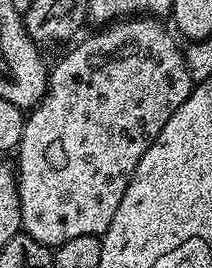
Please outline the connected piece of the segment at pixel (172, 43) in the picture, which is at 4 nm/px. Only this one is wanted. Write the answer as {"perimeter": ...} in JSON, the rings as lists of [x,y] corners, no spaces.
{"perimeter":[[[131,17],[120,19],[109,25],[103,26],[95,35],[87,37],[83,43],[75,42],[70,52],[59,61],[58,64],[51,66],[48,71],[48,86],[46,96],[26,115],[24,125],[24,137],[20,137],[20,145],[16,152],[16,174],[18,177],[18,192],[20,193],[20,213],[22,214],[22,231],[32,236],[36,241],[40,241],[48,248],[60,246],[64,241],[72,241],[72,237],[88,237],[89,235],[103,236],[112,222],[112,217],[119,208],[120,199],[124,195],[128,183],[136,171],[141,157],[147,153],[148,147],[156,141],[156,137],[168,124],[180,105],[190,96],[190,90],[194,88],[195,81],[189,73],[186,64],[186,56],[183,48],[178,48],[179,40],[172,34],[171,28],[165,27],[165,22],[159,21],[154,17]]]}

